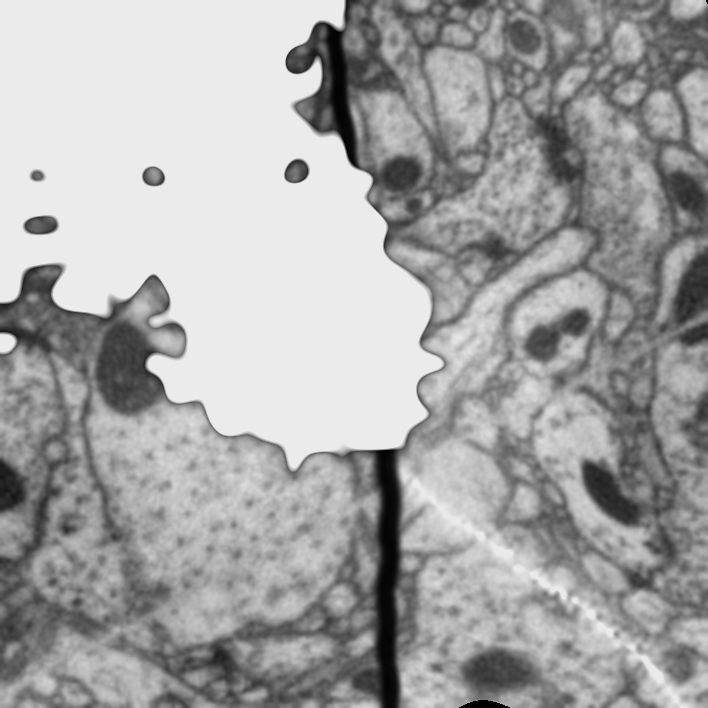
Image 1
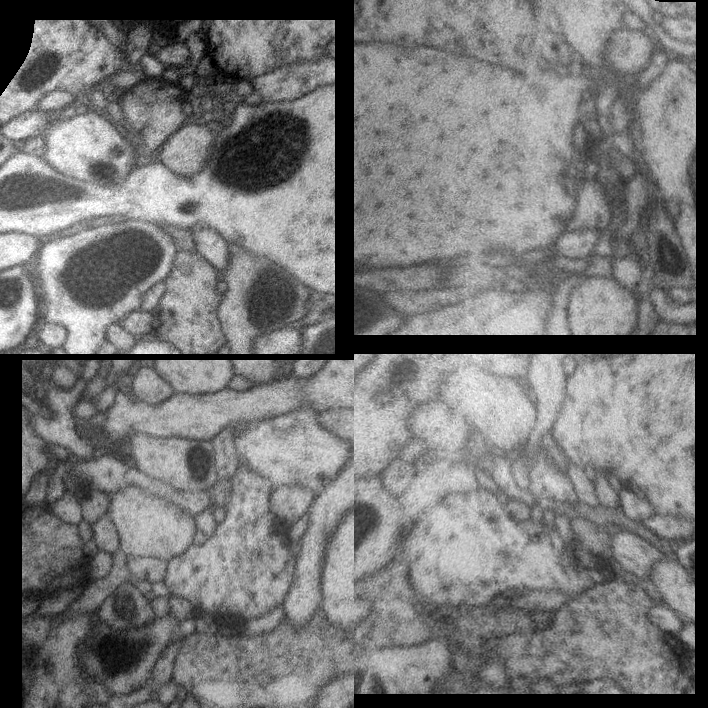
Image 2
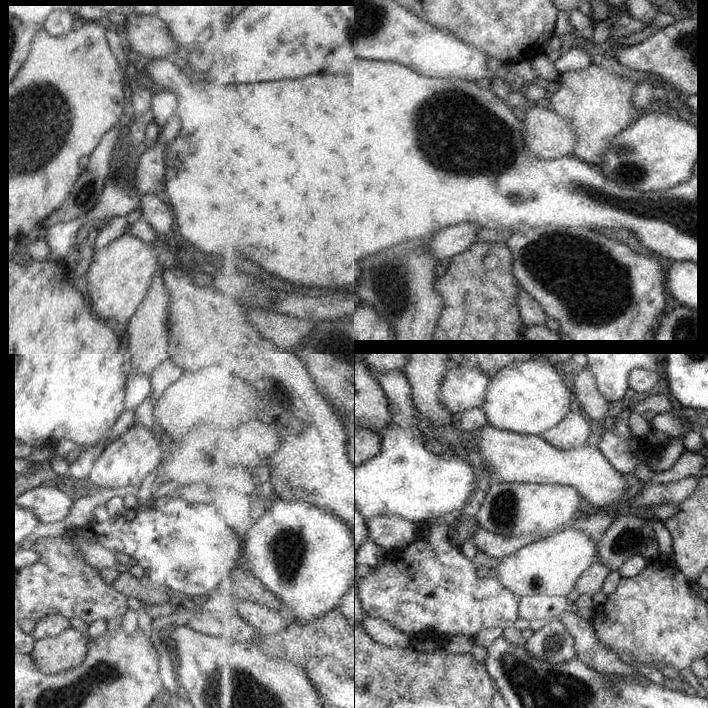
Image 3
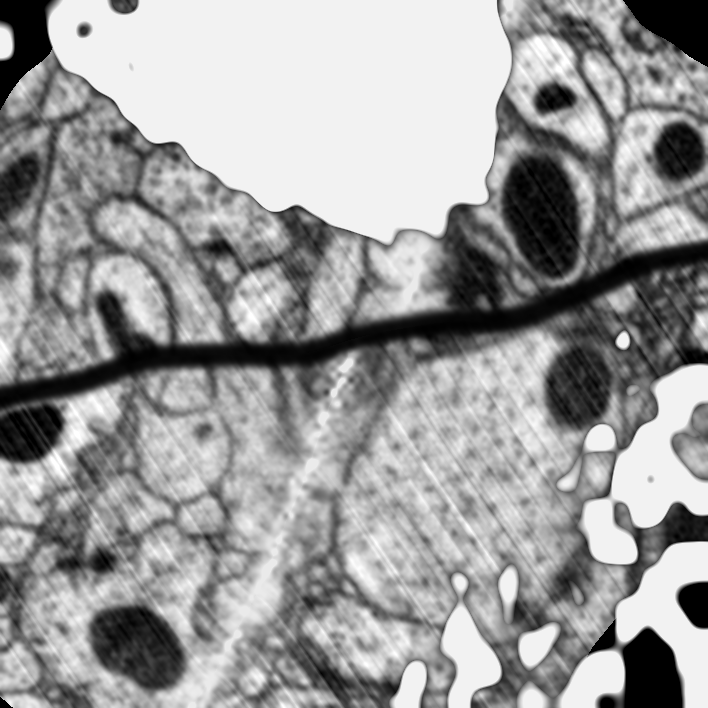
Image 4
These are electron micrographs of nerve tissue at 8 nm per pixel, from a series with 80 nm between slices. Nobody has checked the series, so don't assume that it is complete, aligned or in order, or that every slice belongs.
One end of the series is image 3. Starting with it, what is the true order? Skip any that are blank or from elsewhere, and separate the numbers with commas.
3, 2, 1, 4

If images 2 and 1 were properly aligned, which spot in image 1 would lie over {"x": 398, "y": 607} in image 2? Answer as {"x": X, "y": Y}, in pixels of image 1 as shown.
{"x": 614, "y": 375}

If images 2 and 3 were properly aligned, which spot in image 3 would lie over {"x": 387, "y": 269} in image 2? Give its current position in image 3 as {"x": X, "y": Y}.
{"x": 302, "y": 292}

